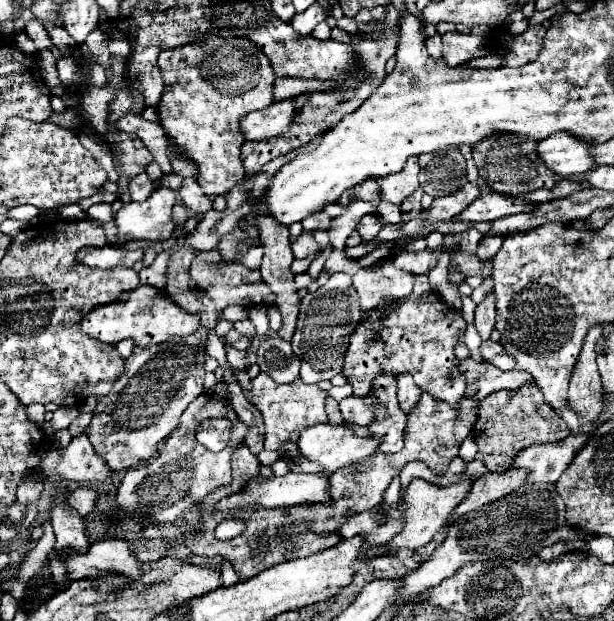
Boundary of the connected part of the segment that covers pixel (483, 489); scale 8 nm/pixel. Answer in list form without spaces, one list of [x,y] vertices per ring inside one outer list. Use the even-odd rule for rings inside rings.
[[[511,469],[505,473],[487,473],[481,475],[475,483],[471,493],[465,497],[465,501],[455,509],[453,519],[465,515],[471,509],[477,509],[485,503],[493,503],[497,499],[503,499],[505,495],[513,493],[519,485],[525,483],[527,471],[525,469]]]

